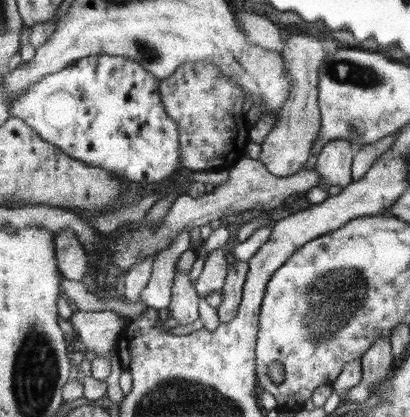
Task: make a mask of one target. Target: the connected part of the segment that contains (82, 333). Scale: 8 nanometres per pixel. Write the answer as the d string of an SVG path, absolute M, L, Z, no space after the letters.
M75 310L70 318L78 337L86 346L87 351L94 351L96 357L105 358L110 362L110 351L115 340L122 332L122 317L112 310L107 311L78 311Z

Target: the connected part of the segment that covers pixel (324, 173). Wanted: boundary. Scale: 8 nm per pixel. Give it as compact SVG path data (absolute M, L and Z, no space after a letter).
M331 140L321 148L315 170L320 172L325 190L330 186L345 187L352 179L351 165L354 154L348 141Z

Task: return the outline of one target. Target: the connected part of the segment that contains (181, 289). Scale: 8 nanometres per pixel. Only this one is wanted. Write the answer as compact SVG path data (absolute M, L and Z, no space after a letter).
M176 269L171 301L168 305L169 316L175 318L180 326L188 326L196 322L200 313L199 299L190 274Z

